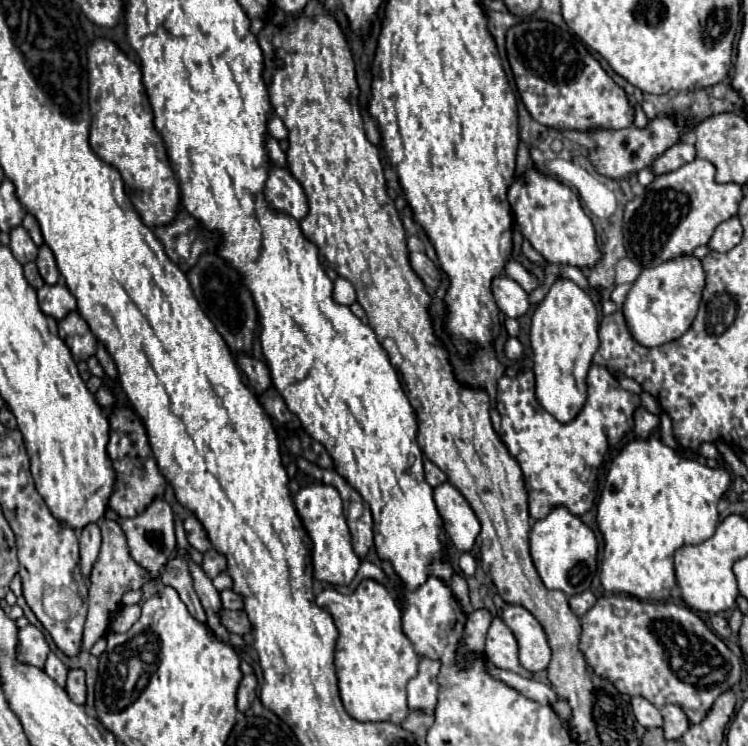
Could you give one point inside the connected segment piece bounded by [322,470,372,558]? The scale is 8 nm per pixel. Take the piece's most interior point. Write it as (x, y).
(357, 512)

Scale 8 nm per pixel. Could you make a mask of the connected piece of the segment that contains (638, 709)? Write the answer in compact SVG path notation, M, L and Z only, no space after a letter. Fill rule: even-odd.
M640 696L632 698L632 710L634 710L638 722L644 728L654 728L654 726L662 726L664 724L664 720L660 716L660 710L652 702L648 702L646 698L640 698Z

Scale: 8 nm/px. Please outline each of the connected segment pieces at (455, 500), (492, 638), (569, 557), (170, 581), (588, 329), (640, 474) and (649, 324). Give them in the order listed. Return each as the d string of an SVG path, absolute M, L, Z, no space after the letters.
M444 482L434 488L434 500L454 546L462 552L470 552L480 534L480 522L466 498L450 482Z
M496 616L488 628L488 636L486 636L486 648L484 648L484 656L498 668L510 670L510 672L518 672L522 676L530 674L526 672L520 662L518 662L518 644L514 634L510 632L510 628L502 622L500 616Z
M554 506L550 514L538 520L530 532L530 554L534 566L550 590L562 590L566 596L580 594L590 588L590 582L597 573L598 542L590 526L574 516L566 506Z
M178 548L176 556L172 560L168 560L168 564L162 570L162 584L166 586L174 586L182 598L182 602L186 602L188 610L194 614L194 618L198 618L200 622L206 622L206 614L202 610L202 604L198 600L198 594L194 592L194 584L192 584L192 576L188 570L188 560L186 560L188 550Z
M558 278L546 298L538 304L538 308L532 314L532 326L530 326L530 342L534 350L534 374L536 374L536 398L538 404L554 414L560 422L570 422L578 410L582 410L586 402L586 374L592 364L592 356L598 350L598 312L590 300L590 296L576 286L568 278Z
M654 434L648 440L632 440L612 462L606 476L606 486L598 502L598 526L604 536L604 560L600 568L600 582L608 592L626 592L640 600L666 600L676 586L674 552L686 544L700 544L708 540L718 526L718 500L730 486L726 468L708 468L692 462L676 450L664 446Z
M682 256L660 266L642 270L622 304L622 314L626 318L626 326L632 338L648 348L662 346L680 338L694 320L698 302L702 298L704 282L706 274L700 260L694 256Z

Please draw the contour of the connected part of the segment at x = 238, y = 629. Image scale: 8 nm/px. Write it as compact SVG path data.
M222 610L222 624L240 636L250 636L252 624L248 620L248 614L244 610Z

